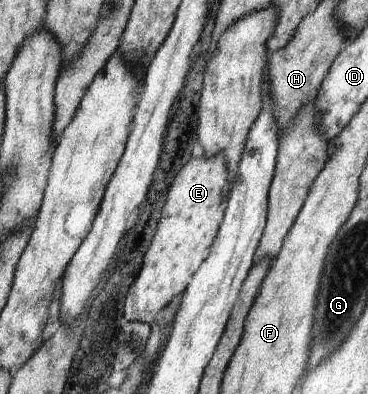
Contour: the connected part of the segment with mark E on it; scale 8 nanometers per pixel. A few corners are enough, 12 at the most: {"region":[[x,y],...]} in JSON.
{"region":[[223,152],[167,189],[122,304],[150,324],[211,248],[230,190]]}

